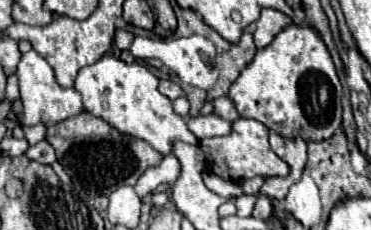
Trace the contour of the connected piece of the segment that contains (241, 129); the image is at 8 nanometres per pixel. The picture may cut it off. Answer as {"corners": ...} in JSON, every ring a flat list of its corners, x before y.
{"corners":[[236,119,232,125,232,133,226,137,210,137,202,139,200,147,206,155,206,167,226,181,240,181,256,175,288,175,288,165,270,149,268,143,268,127,256,119]]}

